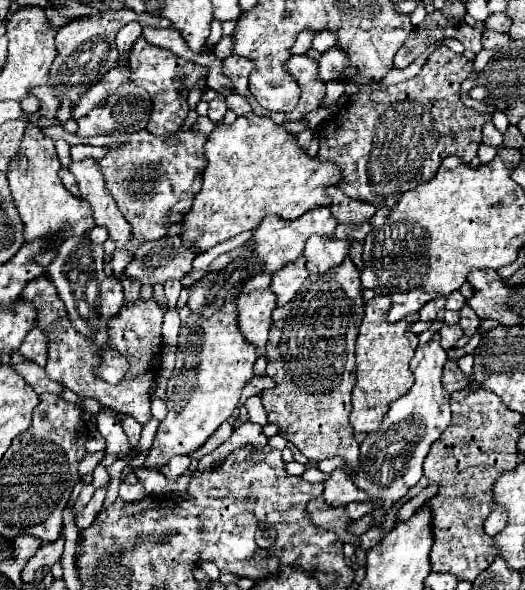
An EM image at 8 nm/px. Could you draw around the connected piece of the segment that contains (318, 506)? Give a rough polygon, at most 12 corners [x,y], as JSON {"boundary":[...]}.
{"boundary":[[322,497],[306,505],[312,525],[334,531],[342,543],[358,545],[346,531],[344,507],[328,507]]}

